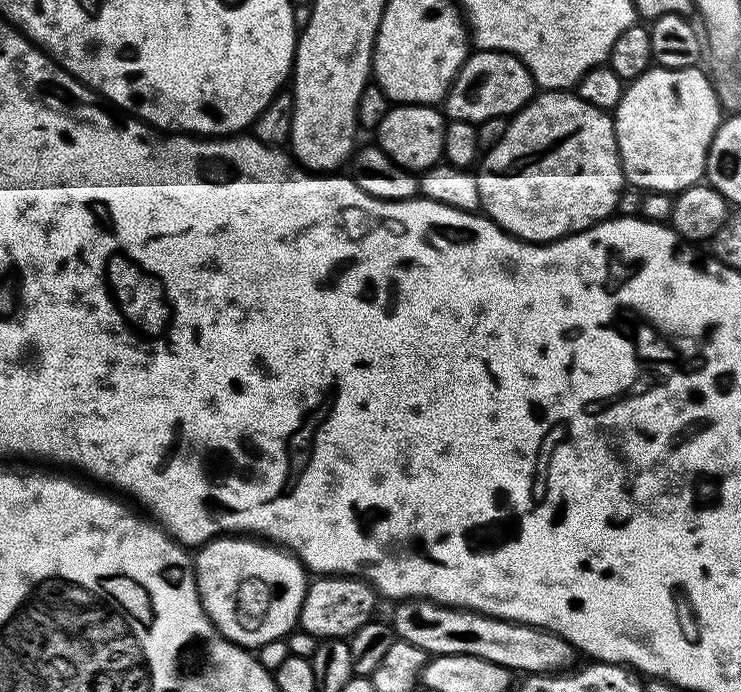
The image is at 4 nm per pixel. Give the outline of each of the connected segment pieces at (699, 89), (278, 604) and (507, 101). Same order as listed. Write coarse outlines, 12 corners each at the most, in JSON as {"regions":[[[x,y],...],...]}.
{"regions":[[[651,67],[614,109],[625,181],[705,179],[722,121],[699,67]],[[225,534],[194,556],[212,627],[257,650],[297,627],[291,552]],[[476,50],[442,112],[478,126],[511,118],[538,85],[508,52]]]}

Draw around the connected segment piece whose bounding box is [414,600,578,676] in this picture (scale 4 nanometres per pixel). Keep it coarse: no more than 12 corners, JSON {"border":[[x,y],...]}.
{"border":[[416,600],[416,647],[514,674],[578,653],[545,628]]}

